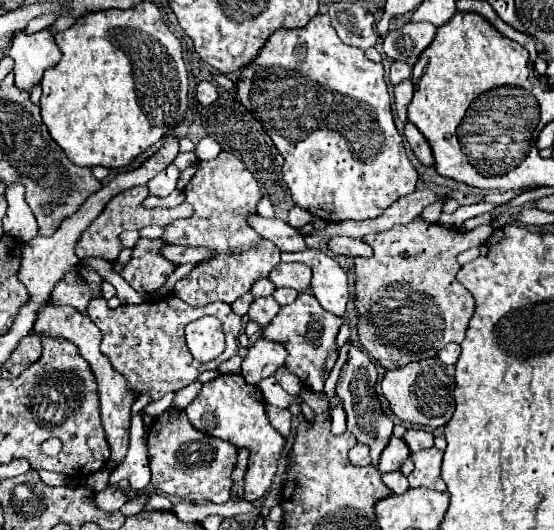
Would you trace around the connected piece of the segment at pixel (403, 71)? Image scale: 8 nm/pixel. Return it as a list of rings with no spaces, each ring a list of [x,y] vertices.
[[[394,61],[392,67],[390,67],[390,83],[392,85],[398,85],[402,79],[406,79],[408,75],[412,75],[412,67],[410,65],[404,65],[400,61]]]

